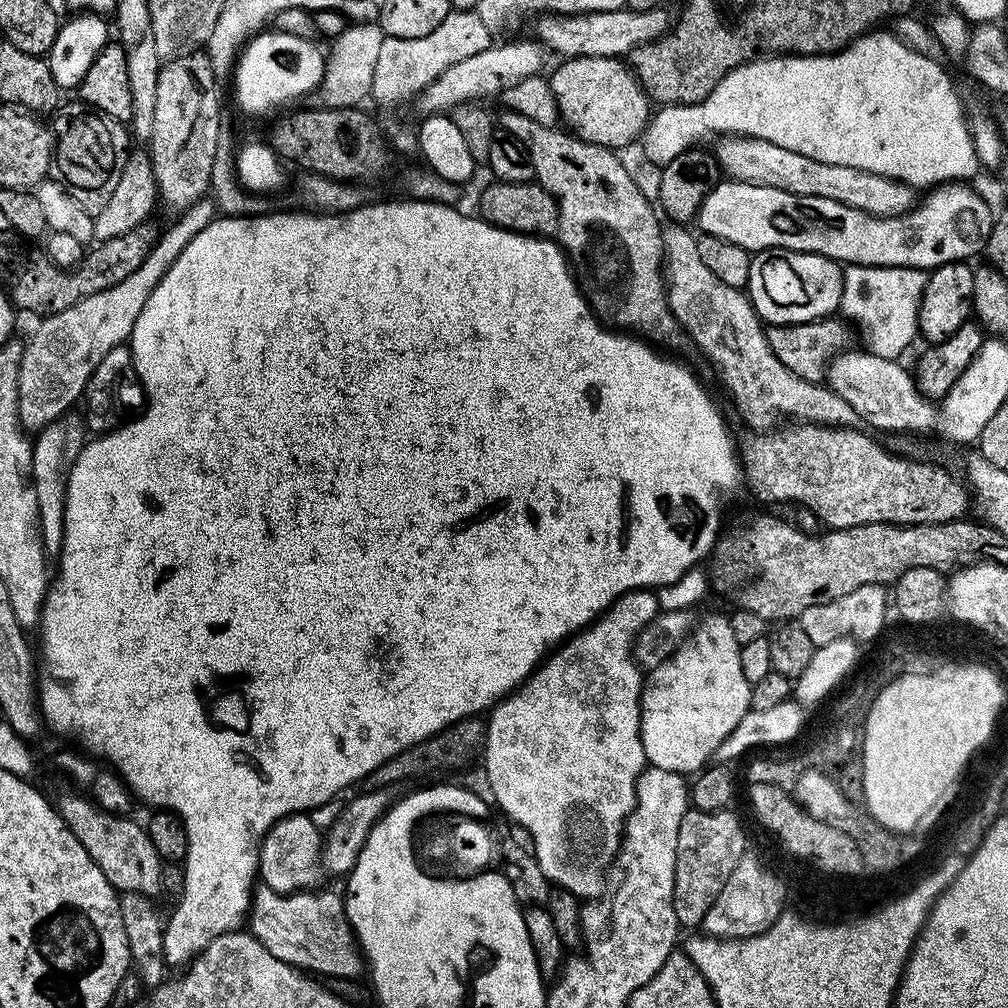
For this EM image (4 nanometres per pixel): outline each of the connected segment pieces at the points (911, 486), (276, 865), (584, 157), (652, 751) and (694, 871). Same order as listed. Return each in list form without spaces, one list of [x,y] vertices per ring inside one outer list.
[[[803,422],[793,423],[792,428],[777,427],[775,430],[764,430],[759,434],[752,434],[745,444],[742,444],[742,476],[749,488],[760,500],[768,504],[784,504],[789,500],[792,504],[800,504],[801,509],[813,512],[821,525],[829,524],[832,530],[847,530],[857,528],[863,524],[941,524],[951,520],[959,520],[970,508],[970,492],[965,481],[959,475],[951,476],[944,468],[936,464],[927,464],[924,460],[907,460],[904,456],[895,456],[888,448],[883,448],[878,441],[867,431],[859,432],[856,426],[829,426],[827,424],[806,424]]]
[[[308,814],[282,818],[260,841],[258,876],[263,887],[281,894],[302,892],[317,887],[322,873],[322,832]]]
[[[504,110],[504,111],[501,111],[501,113],[502,113],[501,116],[498,116],[499,127],[501,124],[501,126],[504,127],[501,129],[503,129],[503,131],[507,133],[507,135],[512,136],[514,137],[514,139],[520,140],[522,142],[522,146],[528,151],[528,157],[530,158],[530,162],[532,163],[532,171],[534,173],[535,183],[541,184],[543,188],[547,190],[547,192],[549,192],[552,195],[552,197],[554,197],[554,199],[558,202],[558,214],[560,215],[560,217],[558,218],[558,230],[556,231],[555,239],[558,241],[560,247],[564,249],[564,255],[568,257],[569,265],[576,277],[577,284],[579,284],[580,286],[580,291],[583,292],[584,298],[585,300],[588,301],[588,304],[591,306],[593,312],[596,313],[597,317],[599,317],[599,319],[603,321],[605,325],[611,326],[613,329],[627,330],[629,333],[639,334],[641,337],[651,338],[653,341],[660,340],[660,339],[664,339],[664,340],[670,339],[671,336],[675,334],[675,332],[678,332],[678,325],[676,323],[676,320],[672,316],[671,309],[668,308],[668,289],[665,283],[665,275],[662,271],[662,265],[664,262],[664,234],[662,231],[662,224],[659,224],[659,222],[656,221],[657,209],[654,207],[654,204],[653,204],[654,209],[652,209],[651,202],[648,201],[647,198],[644,197],[642,193],[640,193],[640,188],[638,185],[636,185],[635,178],[632,177],[630,173],[628,173],[627,166],[624,165],[623,162],[620,161],[618,157],[616,157],[619,155],[617,155],[617,153],[613,151],[613,149],[611,148],[603,148],[602,146],[598,146],[597,144],[591,144],[590,142],[581,140],[579,136],[573,134],[571,131],[563,130],[564,132],[559,132],[558,130],[559,127],[556,127],[550,124],[543,124],[542,122],[534,122],[534,118],[526,118],[525,116],[523,116],[522,114],[518,114],[517,112],[509,112],[507,110]]]
[[[727,615],[708,616],[701,624],[699,621],[695,625],[694,631],[680,645],[680,649],[674,655],[666,658],[666,662],[662,662],[647,673],[644,682],[644,693],[640,695],[640,737],[642,738],[642,746],[644,747],[644,759],[651,767],[681,774],[689,774],[688,772],[692,772],[691,774],[699,773],[713,759],[718,746],[726,741],[730,732],[738,726],[738,722],[741,722],[743,716],[752,708],[752,685],[746,682],[746,674],[742,674],[740,646],[740,643],[734,638],[734,630],[730,630],[730,622]]]
[[[689,810],[678,826],[678,846],[674,866],[674,914],[681,929],[696,930],[701,927],[726,878],[734,874],[734,866],[746,854],[744,828],[732,810],[723,812],[698,812]]]

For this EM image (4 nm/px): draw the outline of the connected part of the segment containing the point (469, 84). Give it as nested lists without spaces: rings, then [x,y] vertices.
[[[512,40],[509,44],[495,46],[474,54],[472,58],[458,62],[446,69],[436,81],[430,82],[415,97],[414,105],[427,118],[437,114],[451,113],[459,104],[487,101],[487,96],[499,97],[510,86],[537,75],[544,64],[545,49],[539,43],[528,40]]]

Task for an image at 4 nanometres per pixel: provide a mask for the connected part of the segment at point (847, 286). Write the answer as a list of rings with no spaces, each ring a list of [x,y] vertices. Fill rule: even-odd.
[[[850,264],[843,269],[843,298],[840,308],[859,322],[867,351],[887,360],[900,357],[919,335],[917,310],[924,293],[927,273],[908,267],[876,267]]]

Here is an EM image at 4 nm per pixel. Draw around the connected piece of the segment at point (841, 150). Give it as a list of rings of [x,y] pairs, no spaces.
[[[874,30],[865,36],[860,36],[859,39],[855,40],[854,43],[848,45],[845,48],[841,48],[839,52],[824,53],[822,55],[816,56],[793,56],[791,54],[777,54],[775,56],[759,57],[755,60],[750,60],[748,61],[748,63],[743,64],[742,66],[738,66],[734,70],[730,70],[730,74],[726,74],[726,78],[722,78],[722,82],[718,82],[718,86],[714,86],[712,93],[709,94],[708,97],[705,98],[702,102],[698,102],[697,104],[674,104],[671,106],[661,107],[659,109],[660,113],[658,113],[657,116],[655,113],[655,115],[653,115],[651,119],[649,119],[647,128],[644,129],[642,145],[644,144],[645,158],[648,159],[650,163],[656,164],[655,166],[663,166],[669,164],[670,162],[674,162],[674,158],[678,158],[678,154],[682,154],[684,152],[684,149],[693,147],[693,145],[695,145],[697,141],[699,141],[696,140],[699,138],[699,136],[704,136],[707,134],[707,132],[724,132],[720,134],[727,134],[732,138],[748,137],[753,140],[765,140],[766,142],[774,142],[775,144],[782,146],[786,150],[794,150],[798,154],[806,154],[806,158],[814,158],[818,162],[830,162],[831,164],[837,164],[838,166],[854,166],[858,170],[866,170],[867,172],[873,172],[874,174],[882,174],[886,178],[894,178],[895,180],[900,180],[902,183],[911,184],[920,190],[928,190],[933,186],[939,186],[949,182],[971,181],[973,179],[971,176],[974,175],[976,171],[981,171],[982,165],[980,159],[978,158],[978,154],[974,150],[974,142],[972,141],[970,130],[968,129],[966,112],[964,116],[960,98],[956,92],[956,88],[949,74],[944,70],[942,66],[943,63],[940,60],[934,60],[924,54],[918,54],[918,52],[914,51],[913,48],[907,47],[904,44],[903,40],[901,40],[899,37],[896,37],[893,33],[889,32],[889,34],[884,34],[880,31],[882,30]]]

